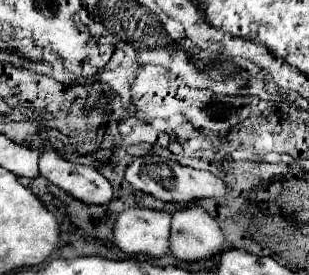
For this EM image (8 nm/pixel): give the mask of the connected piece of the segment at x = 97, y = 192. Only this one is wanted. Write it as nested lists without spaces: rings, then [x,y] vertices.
[[[45,147],[41,153],[39,171],[53,185],[83,203],[107,205],[113,199],[113,187],[99,171],[89,165],[75,165],[51,147]]]

